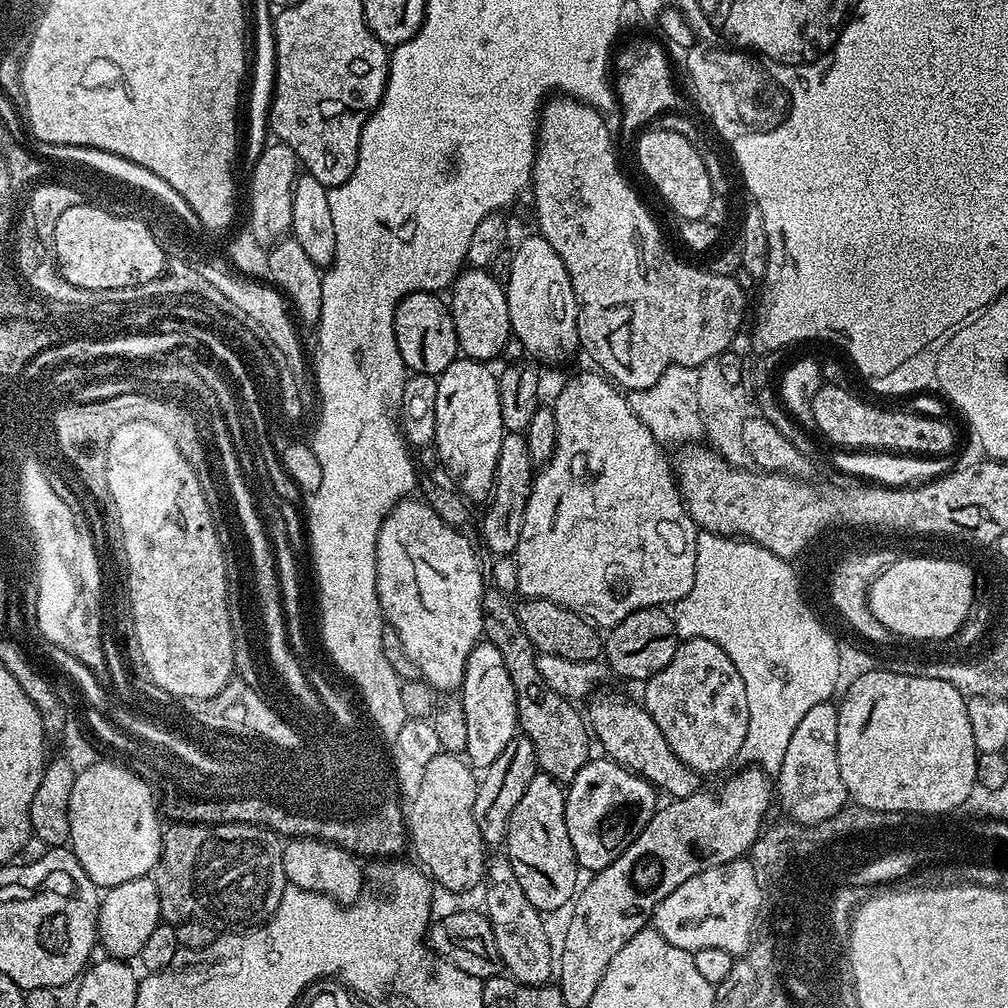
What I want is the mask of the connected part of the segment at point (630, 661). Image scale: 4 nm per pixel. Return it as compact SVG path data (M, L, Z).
M663 607L643 608L634 610L634 614L622 618L610 629L602 644L602 656L615 675L617 672L624 680L646 682L658 670L670 666L670 658L674 658L680 642L672 617Z

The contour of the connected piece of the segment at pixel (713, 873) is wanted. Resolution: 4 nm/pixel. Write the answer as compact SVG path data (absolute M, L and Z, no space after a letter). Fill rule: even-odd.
M748 858L731 860L730 862L726 862L722 866L714 866L710 870L702 870L702 874L694 874L694 878L686 878L686 882L682 882L682 886L678 886L678 890L674 890L674 894L669 894L667 898L662 898L662 902L657 906L657 908L654 910L654 914L652 915L652 919L650 921L651 927L655 928L657 932L660 932L662 934L662 938L666 938L666 942L670 942L670 946L678 946L679 948L681 948L682 950L686 950L687 952L695 954L698 950L706 950L707 948L717 948L718 950L726 950L734 958L739 958L743 956L749 948L753 947L754 940L752 940L752 935L754 935L756 932L756 919L758 919L760 916L760 907L762 907L764 904L764 898L766 902L766 892L764 888L763 890L760 889L760 884L762 885L761 873L758 871L756 865L753 864L752 860Z

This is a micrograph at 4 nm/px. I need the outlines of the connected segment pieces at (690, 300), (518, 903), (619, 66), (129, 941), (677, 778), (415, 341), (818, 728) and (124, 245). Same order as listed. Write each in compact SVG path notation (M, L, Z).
M563 94L557 95L551 101L552 105L545 107L540 114L540 130L538 133L538 143L536 146L536 161L532 167L532 183L530 185L530 197L536 203L536 220L540 223L539 235L544 236L546 242L557 251L557 254L565 263L566 273L573 283L574 297L577 299L577 330L579 347L588 351L588 356L593 360L595 367L603 375L611 378L621 389L629 390L633 388L637 394L653 388L662 378L666 369L674 364L681 364L686 367L696 367L708 361L715 361L724 352L731 349L731 339L733 328L736 328L741 311L741 294L737 291L736 284L731 280L712 279L712 276L701 275L692 269L684 267L684 260L676 257L670 249L664 245L664 236L660 233L660 228L656 225L656 220L652 217L652 212L647 208L641 193L628 185L628 180L624 177L624 172L620 169L620 164L616 161L616 148L612 145L612 132L608 129L605 113L599 108L591 108L588 104L583 104L580 100L575 100L572 96Z
M500 854L487 861L486 887L484 892L483 911L486 913L492 929L494 942L498 942L500 963L507 975L520 984L547 985L554 976L554 944L548 941L548 928L544 925L545 917L526 898L526 893L518 882L518 874L514 874L514 866L507 855Z
M636 36L625 44L623 41L614 56L614 91L620 124L631 134L639 133L657 118L671 113L675 109L672 107L680 100L680 88L676 85L675 74L672 73L674 64L670 59L669 49L657 40L651 40L648 36Z
M151 875L142 878L130 878L130 882L122 882L118 886L107 889L101 895L96 935L101 949L105 948L107 955L113 960L131 961L139 957L142 946L146 946L150 934L161 924L160 903L158 902L158 886Z
M599 696L587 705L589 708L588 712L586 708L586 716L590 721L591 735L598 741L599 747L600 744L604 747L603 755L607 759L615 760L624 768L631 768L661 793L669 792L669 797L679 798L701 791L701 773L686 766L686 762L682 762L682 758L670 750L666 738L662 738L662 730L658 730L658 722L650 718L647 710L637 701L635 704L624 696Z
M411 292L400 299L394 314L394 330L398 342L398 354L402 354L402 362L408 367L409 373L422 376L437 377L446 370L461 355L460 343L454 330L454 318L451 307L440 301L441 297L435 292Z
M825 702L818 706L810 706L810 711L798 722L794 734L790 738L790 746L786 746L786 758L782 758L780 771L775 773L774 792L778 804L784 807L789 821L801 826L815 826L826 822L834 814L843 811L850 797L842 782L842 774L838 770L838 714L837 705Z
M90 204L70 206L50 237L56 266L79 288L110 290L116 286L150 283L164 275L166 255L156 236L132 216L115 216L112 210Z

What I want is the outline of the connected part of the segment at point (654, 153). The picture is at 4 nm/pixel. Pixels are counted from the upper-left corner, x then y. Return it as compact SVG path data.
M659 126L641 131L635 140L636 160L640 163L639 171L652 176L652 180L660 184L659 199L672 200L674 213L680 220L685 216L702 215L704 208L708 208L708 199L710 199L709 176L706 175L709 165L705 157L700 157L697 145L682 138L682 134L670 136L669 131Z

